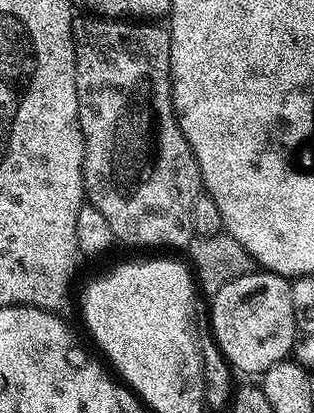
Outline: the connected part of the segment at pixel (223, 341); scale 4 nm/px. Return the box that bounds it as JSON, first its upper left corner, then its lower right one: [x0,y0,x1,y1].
[209,271,297,375]

